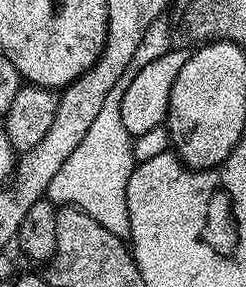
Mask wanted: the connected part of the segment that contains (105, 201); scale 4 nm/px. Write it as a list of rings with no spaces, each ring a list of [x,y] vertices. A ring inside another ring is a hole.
[[[166,18],[154,20],[144,38],[137,43],[136,53],[131,62],[124,68],[116,85],[112,86],[108,97],[104,100],[99,114],[93,119],[92,126],[86,131],[81,143],[73,154],[65,159],[65,164],[53,175],[53,181],[47,192],[48,200],[59,207],[77,208],[85,211],[91,218],[97,220],[101,227],[112,231],[118,238],[128,240],[131,236],[128,213],[128,183],[129,176],[136,167],[133,151],[134,140],[121,120],[122,100],[130,84],[143,68],[150,62],[171,50],[171,27]]]

